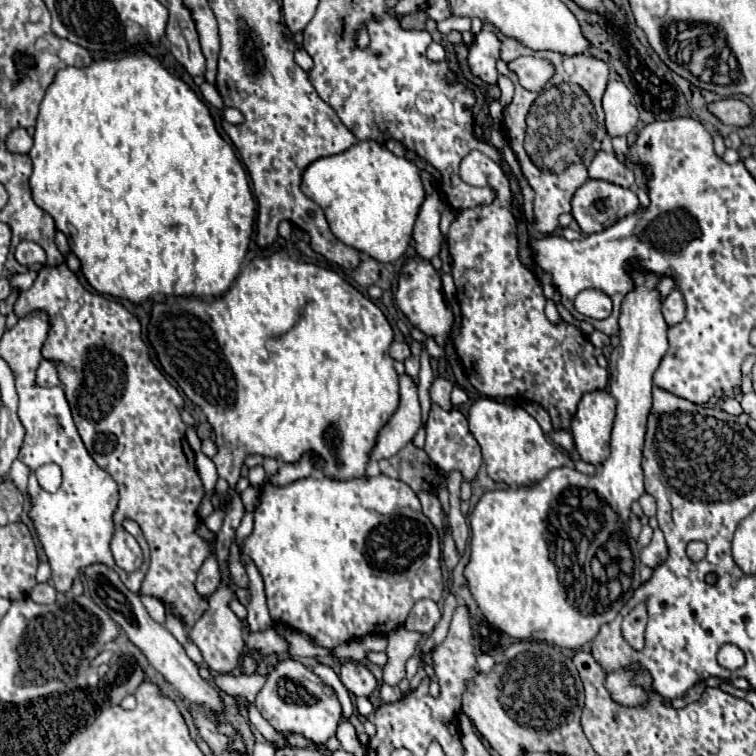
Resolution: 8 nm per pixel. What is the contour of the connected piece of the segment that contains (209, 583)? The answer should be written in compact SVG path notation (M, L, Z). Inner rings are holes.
M209 556L197 574L197 592L203 596L211 596L213 588L217 588L217 584L219 584L217 560L215 560L215 556Z

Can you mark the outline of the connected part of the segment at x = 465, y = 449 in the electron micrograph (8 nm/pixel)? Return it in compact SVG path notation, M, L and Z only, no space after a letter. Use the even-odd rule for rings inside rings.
M431 404L431 412L429 412L429 420L427 420L427 438L425 438L423 450L441 468L441 472L447 474L451 470L459 470L463 474L465 482L471 482L477 476L479 468L483 466L481 448L479 448L477 440L473 438L473 434L469 432L467 418L457 408L443 410L439 404Z

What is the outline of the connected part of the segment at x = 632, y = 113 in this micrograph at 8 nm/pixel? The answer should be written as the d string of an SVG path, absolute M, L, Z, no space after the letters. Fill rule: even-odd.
M611 80L607 84L607 90L603 94L603 110L609 136L627 136L639 120L633 94L619 80Z

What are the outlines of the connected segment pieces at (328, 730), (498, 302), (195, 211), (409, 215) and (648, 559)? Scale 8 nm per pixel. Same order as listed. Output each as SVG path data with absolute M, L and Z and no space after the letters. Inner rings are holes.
M295 658L279 660L267 674L265 686L257 694L257 710L281 734L301 734L313 744L325 744L341 720L341 704L335 692L325 686L309 668Z
M473 150L461 162L461 178L470 185L489 187L495 192L495 200L485 206L459 210L449 228L449 252L453 256L453 280L459 284L457 300L461 306L461 330L453 340L455 352L463 362L469 382L489 398L523 398L541 404L551 420L553 428L569 428L575 416L577 402L585 392L607 388L609 372L601 368L593 356L593 344L583 338L581 330L573 324L561 322L553 326L545 316L545 296L535 276L519 262L517 256L517 224L511 214L511 190L509 180L501 166L489 160L485 154Z
M135 52L123 56L119 60L93 60L91 66L85 68L63 68L55 74L53 82L45 90L45 96L39 106L37 126L35 126L35 144L29 152L33 160L33 174L31 174L31 190L35 204L53 216L57 230L69 236L69 246L81 260L81 270L87 282L101 294L109 294L115 298L127 298L131 302L143 302L153 292L163 296L221 296L229 290L241 262L247 254L253 222L255 222L255 200L249 188L247 172L239 158L235 156L233 148L225 138L217 132L215 120L211 116L209 106L199 98L199 94L189 88L181 78L169 74L159 58L149 56L147 52Z
M375 140L357 142L341 154L323 156L311 162L303 170L301 190L307 198L311 198L323 208L325 218L331 224L329 228L335 234L335 238L339 238L341 242L345 242L347 246L359 252L369 254L371 258L379 262L395 262L405 254L409 240L411 240L413 222L417 218L421 202L425 200L425 192L419 180L417 166L407 158L395 156L381 142L375 142Z
M657 528L657 530L653 530L651 542L641 550L640 560L649 568L655 568L657 564L665 562L665 556L667 556L667 544L665 544L663 532Z

